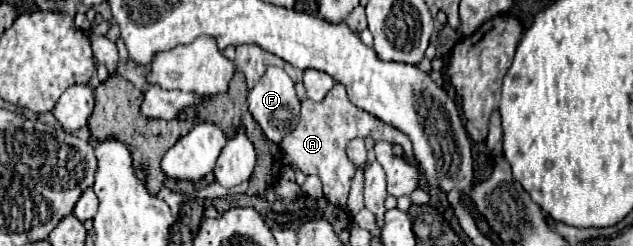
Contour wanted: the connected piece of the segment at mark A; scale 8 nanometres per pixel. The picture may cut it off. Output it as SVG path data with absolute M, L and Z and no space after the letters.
M334 84L334 88L320 102L312 102L312 100L302 102L300 124L288 138L284 138L280 142L280 150L284 152L286 164L298 166L304 174L316 174L324 184L324 196L332 204L346 208L350 182L352 182L354 172L356 172L354 164L346 156L346 144L358 136L370 136L374 140L386 140L392 144L400 144L406 152L408 162L414 164L414 152L412 152L410 138L406 134L400 134L400 130L380 122L372 114L356 108L348 100L348 94L346 94L342 84Z

